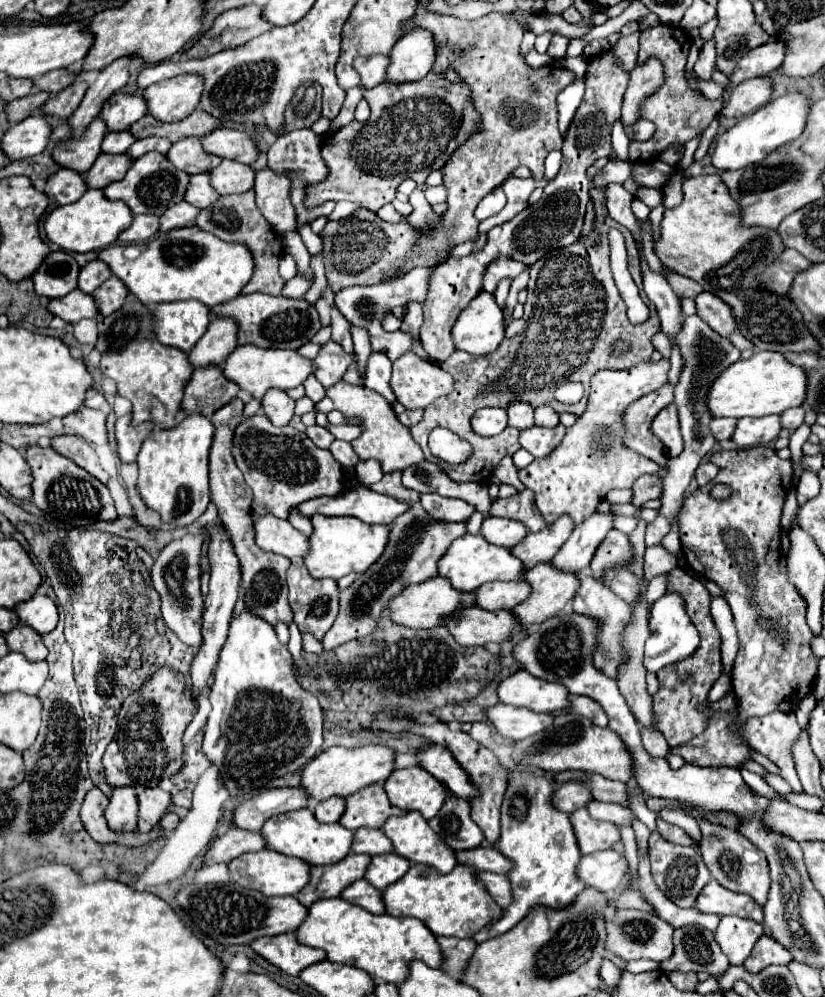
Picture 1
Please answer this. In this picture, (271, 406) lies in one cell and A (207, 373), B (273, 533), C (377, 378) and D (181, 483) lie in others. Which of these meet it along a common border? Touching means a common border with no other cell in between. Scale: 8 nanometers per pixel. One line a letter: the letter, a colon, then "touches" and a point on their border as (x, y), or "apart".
A: apart
B: apart
C: apart
D: apart

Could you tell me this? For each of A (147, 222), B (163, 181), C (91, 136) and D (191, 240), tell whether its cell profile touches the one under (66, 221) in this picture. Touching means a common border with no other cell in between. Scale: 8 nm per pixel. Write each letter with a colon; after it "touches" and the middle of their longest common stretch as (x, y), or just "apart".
A: touches (126, 228)
B: touches (118, 199)
C: apart
D: touches (108, 246)

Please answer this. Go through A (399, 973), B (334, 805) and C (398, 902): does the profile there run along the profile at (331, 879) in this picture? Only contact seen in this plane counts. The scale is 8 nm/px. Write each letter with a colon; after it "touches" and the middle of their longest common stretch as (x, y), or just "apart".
A: touches (323, 898)
B: apart
C: apart

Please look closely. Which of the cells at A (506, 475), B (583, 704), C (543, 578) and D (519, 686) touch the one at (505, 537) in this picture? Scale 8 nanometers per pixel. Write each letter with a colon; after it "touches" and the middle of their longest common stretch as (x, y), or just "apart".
A: apart
B: apart
C: apart
D: apart

